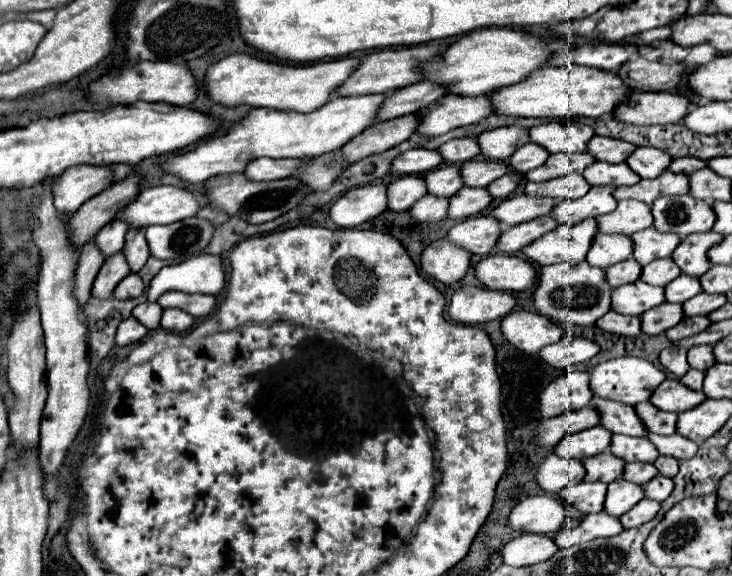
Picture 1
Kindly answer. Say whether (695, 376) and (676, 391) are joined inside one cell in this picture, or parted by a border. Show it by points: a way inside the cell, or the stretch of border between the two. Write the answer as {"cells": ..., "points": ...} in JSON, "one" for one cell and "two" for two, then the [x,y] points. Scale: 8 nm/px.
{"cells":"two","points":[[680,380],[680,382],[682,382],[682,384],[685,384],[688,388],[692,388],[692,390],[695,391],[701,391]]}

